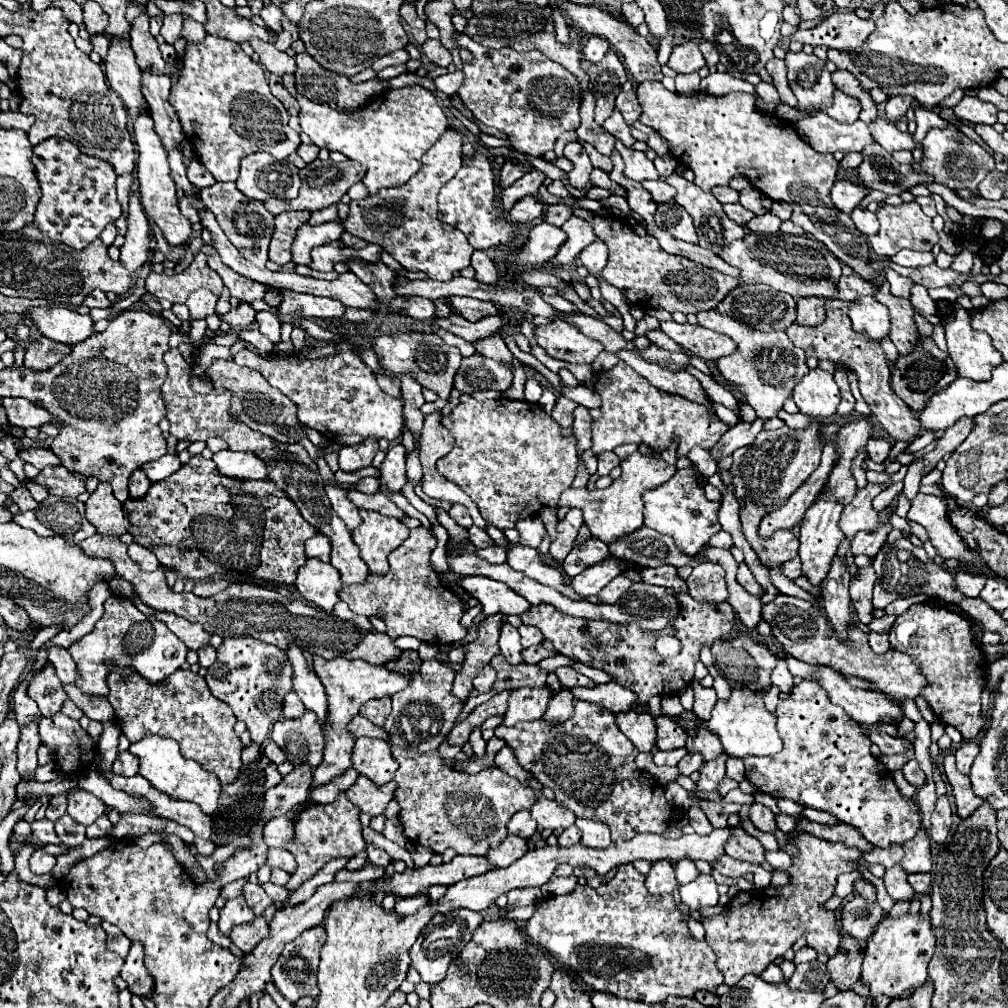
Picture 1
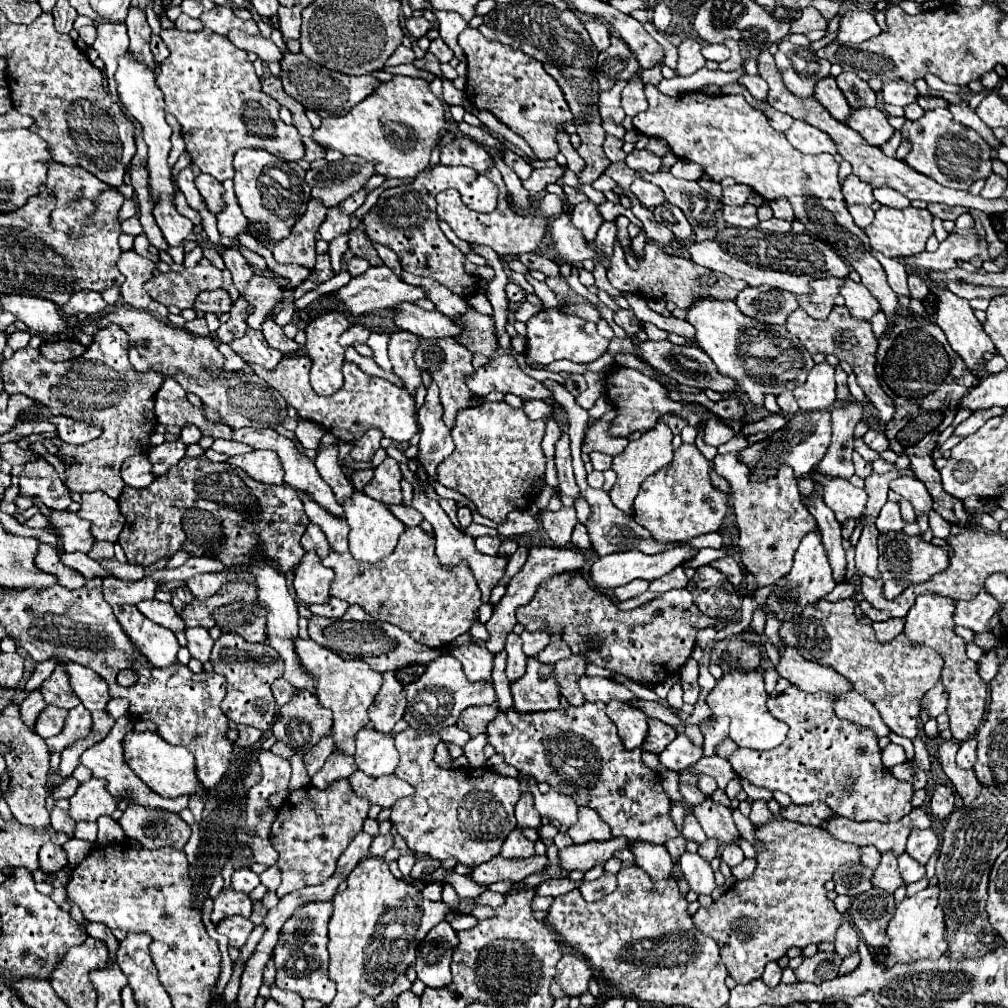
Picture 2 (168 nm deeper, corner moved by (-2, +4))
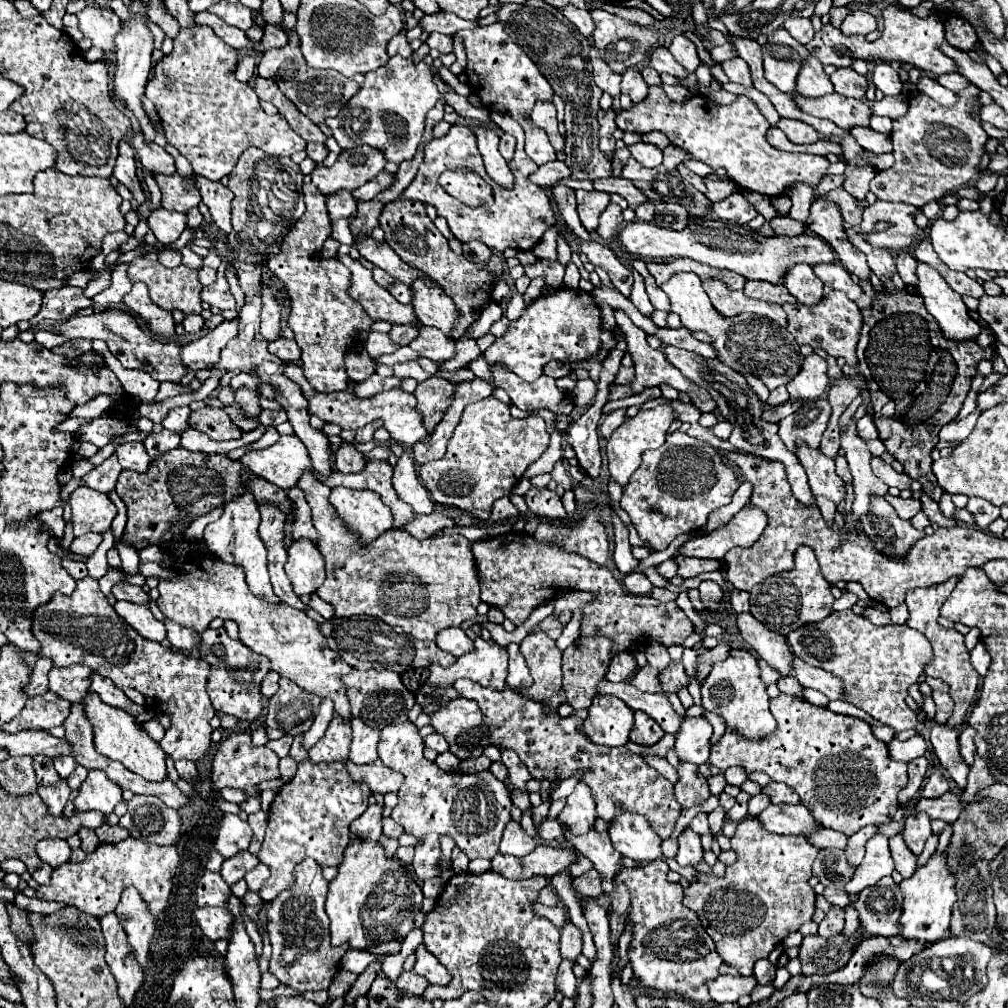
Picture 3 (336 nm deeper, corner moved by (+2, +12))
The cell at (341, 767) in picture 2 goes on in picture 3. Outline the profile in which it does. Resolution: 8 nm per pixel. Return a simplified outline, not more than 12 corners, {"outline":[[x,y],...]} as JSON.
{"outline":[[334,713],[308,751],[314,763],[348,761],[352,729]]}

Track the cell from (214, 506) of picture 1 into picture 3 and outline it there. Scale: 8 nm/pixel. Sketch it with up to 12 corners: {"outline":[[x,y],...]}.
{"outline":[[178,447],[122,471],[124,541],[156,543],[246,489],[292,515],[286,491],[226,455]]}

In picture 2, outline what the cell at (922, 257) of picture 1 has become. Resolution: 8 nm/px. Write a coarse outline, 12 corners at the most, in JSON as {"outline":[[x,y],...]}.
{"outline":[[956,229],[934,253],[904,257],[916,269],[948,271],[958,259],[994,261],[974,229]]}

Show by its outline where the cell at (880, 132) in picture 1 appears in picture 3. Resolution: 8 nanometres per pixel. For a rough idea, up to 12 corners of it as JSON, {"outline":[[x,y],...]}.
{"outline":[[790,91],[804,113],[842,129],[868,127],[870,109],[838,93],[808,99]]}

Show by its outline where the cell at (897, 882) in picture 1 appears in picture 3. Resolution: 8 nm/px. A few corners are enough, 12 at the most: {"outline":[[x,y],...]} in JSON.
{"outline":[[874,835],[846,893],[860,893],[894,871],[888,839]]}

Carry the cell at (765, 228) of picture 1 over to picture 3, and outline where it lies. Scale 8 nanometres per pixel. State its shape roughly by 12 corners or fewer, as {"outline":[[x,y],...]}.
{"outline":[[776,217],[770,227],[776,235],[796,237],[806,233],[810,223],[792,217]]}

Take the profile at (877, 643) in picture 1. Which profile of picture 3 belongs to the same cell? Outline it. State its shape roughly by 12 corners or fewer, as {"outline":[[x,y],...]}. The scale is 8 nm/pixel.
{"outline":[[902,603],[890,609],[894,625],[908,621],[908,607]]}

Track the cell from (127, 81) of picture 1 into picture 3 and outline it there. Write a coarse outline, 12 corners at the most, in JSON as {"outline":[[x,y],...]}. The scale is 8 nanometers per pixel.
{"outline":[[90,3],[78,29],[106,55],[122,21],[114,11]]}

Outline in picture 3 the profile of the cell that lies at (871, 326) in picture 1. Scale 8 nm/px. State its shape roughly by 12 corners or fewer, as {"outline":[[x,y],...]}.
{"outline":[[842,263],[814,265],[824,285],[844,291],[852,301],[862,295]]}

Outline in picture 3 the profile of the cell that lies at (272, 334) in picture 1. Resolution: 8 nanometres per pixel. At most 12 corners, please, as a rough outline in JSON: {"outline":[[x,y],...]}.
{"outline":[[278,337],[268,351],[282,363],[298,363],[300,349],[292,339]]}

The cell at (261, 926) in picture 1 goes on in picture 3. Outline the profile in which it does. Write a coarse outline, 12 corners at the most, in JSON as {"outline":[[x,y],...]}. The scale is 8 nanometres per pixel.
{"outline":[[196,907],[196,923],[210,941],[230,939],[226,907]]}

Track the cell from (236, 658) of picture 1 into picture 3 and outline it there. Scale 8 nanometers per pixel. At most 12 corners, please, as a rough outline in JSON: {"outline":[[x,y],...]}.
{"outline":[[204,629],[200,657],[210,665],[212,707],[240,721],[262,713],[270,661]]}

